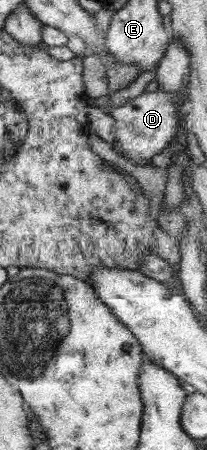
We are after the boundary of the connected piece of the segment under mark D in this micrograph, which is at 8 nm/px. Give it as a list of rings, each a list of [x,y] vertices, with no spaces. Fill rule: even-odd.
[[[159,87],[154,92],[145,91],[125,104],[112,108],[108,113],[116,120],[113,150],[116,150],[119,156],[123,156],[131,164],[152,164],[153,157],[160,154],[178,133],[180,125],[178,112],[180,108],[186,110],[188,107],[187,100],[183,106],[178,100],[184,100],[184,98],[179,98],[175,93]]]

